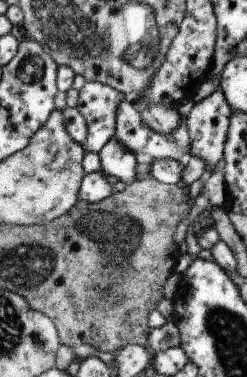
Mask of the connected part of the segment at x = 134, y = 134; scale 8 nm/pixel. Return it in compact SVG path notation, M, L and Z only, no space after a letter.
M124 99L118 107L118 121L115 137L120 139L124 147L128 147L134 154L148 154L155 159L173 159L174 161L186 161L192 153L192 139L190 139L188 127L188 115L196 102L186 99L186 104L181 108L183 114L182 125L174 133L160 134L153 132L144 121L142 121L141 110L132 102L132 99Z

